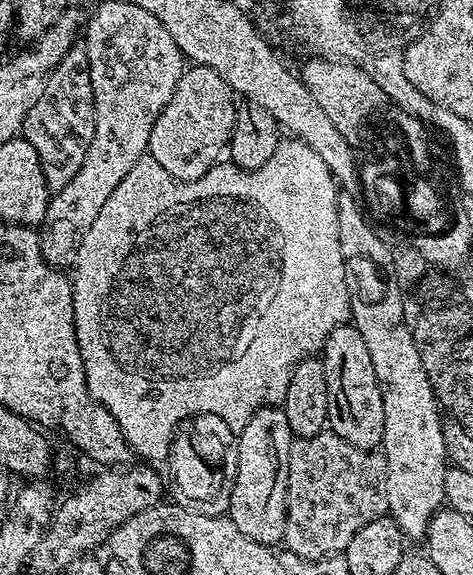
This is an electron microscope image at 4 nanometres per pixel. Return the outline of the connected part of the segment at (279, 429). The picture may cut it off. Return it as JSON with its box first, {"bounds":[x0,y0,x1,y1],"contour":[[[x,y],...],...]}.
{"bounds":[226,407,294,547],"contour":[[[265,407],[259,409],[246,423],[244,429],[239,430],[236,438],[238,459],[236,460],[236,474],[234,475],[234,491],[230,491],[230,507],[226,516],[254,543],[262,543],[269,547],[276,547],[284,540],[284,527],[286,525],[286,479],[288,478],[288,460],[290,447],[294,438],[290,431],[290,423],[286,423],[283,408]]]}

